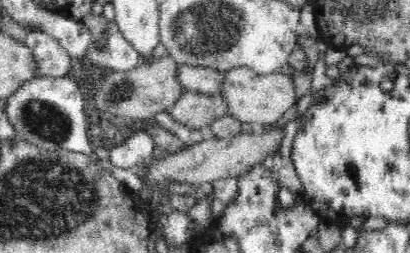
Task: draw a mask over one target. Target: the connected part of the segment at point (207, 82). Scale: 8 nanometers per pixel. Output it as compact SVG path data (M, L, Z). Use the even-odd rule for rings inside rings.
M179 64L179 78L185 90L218 95L225 83L225 72L205 66Z

